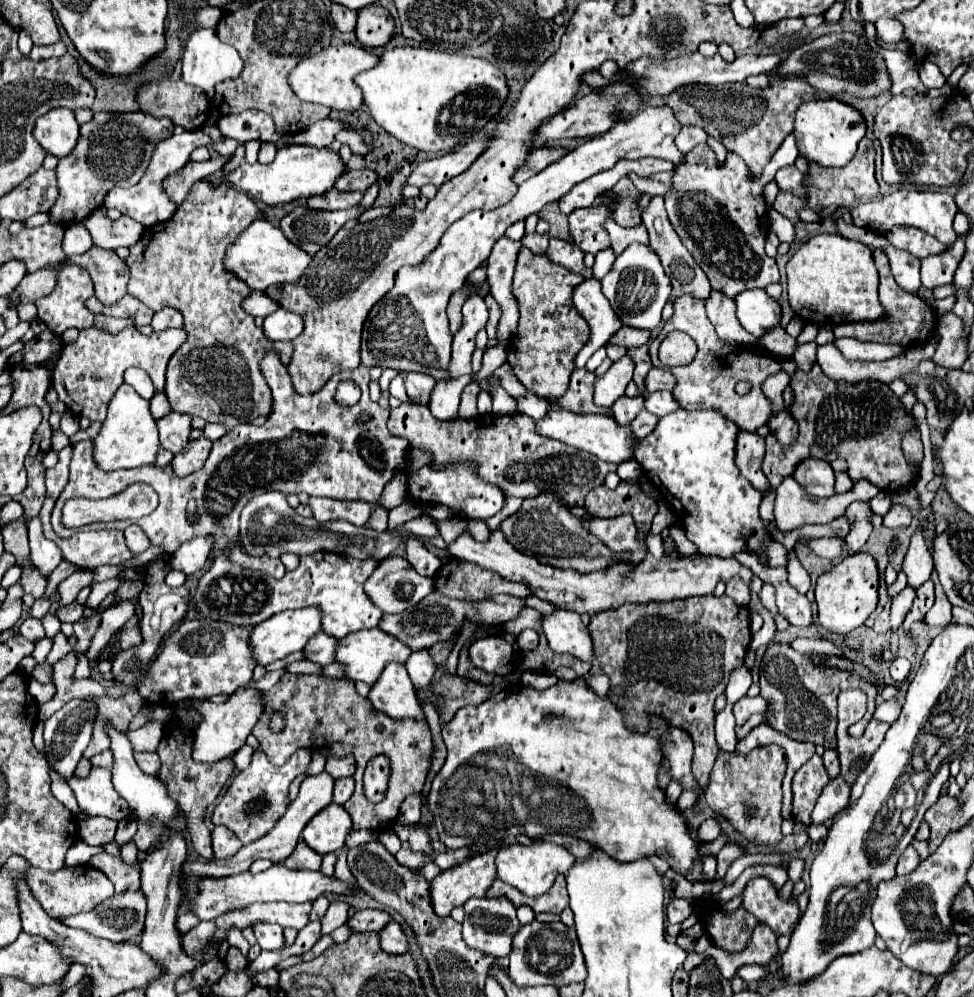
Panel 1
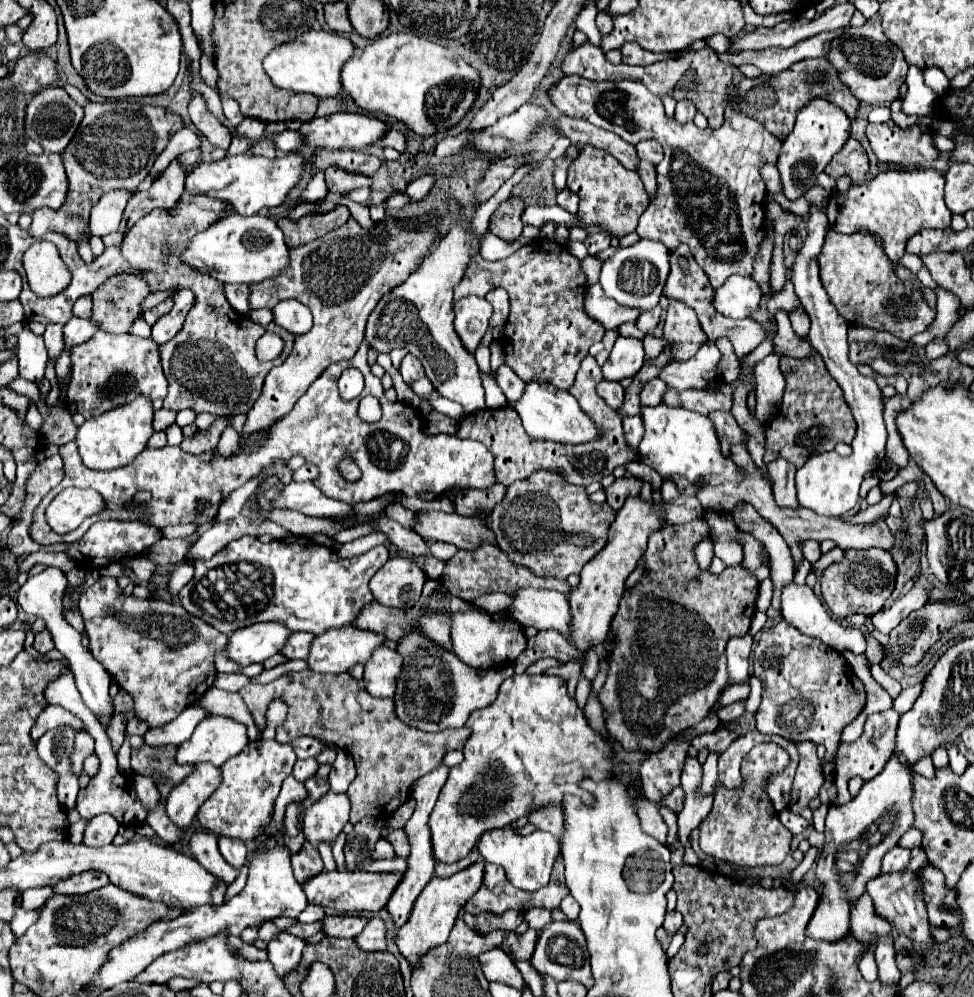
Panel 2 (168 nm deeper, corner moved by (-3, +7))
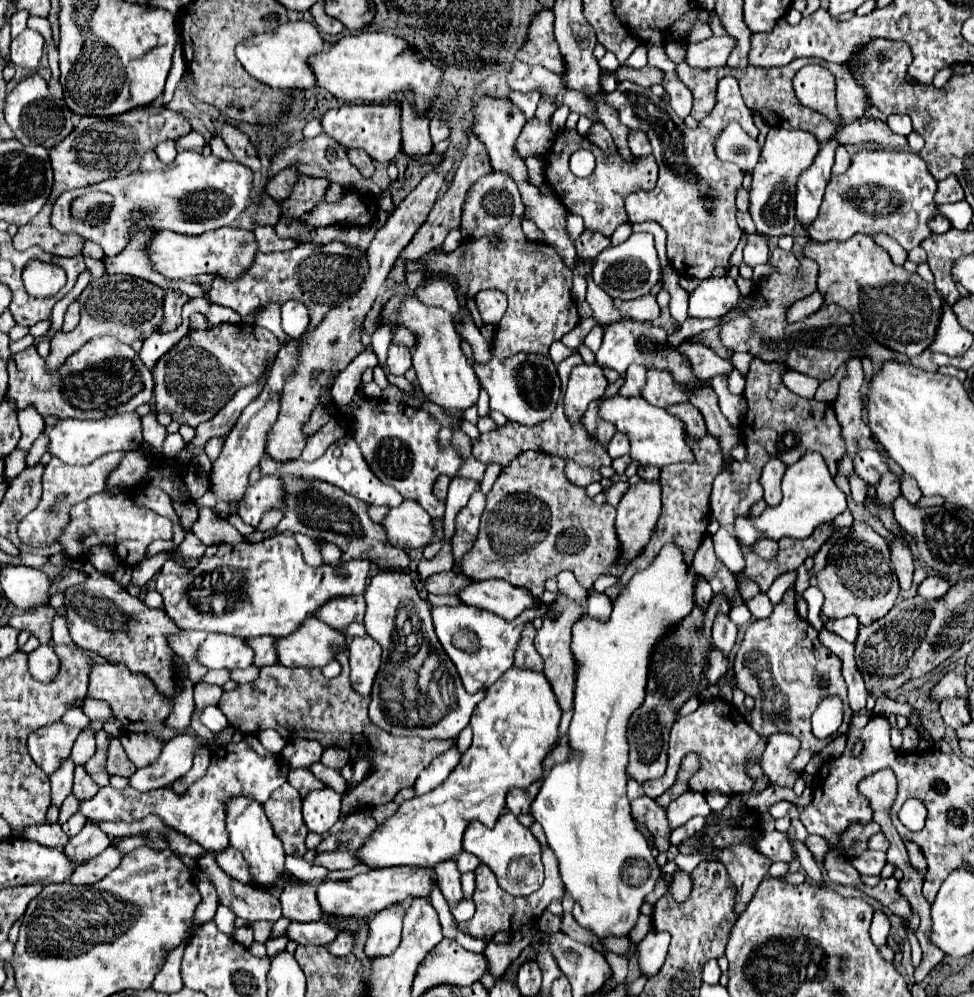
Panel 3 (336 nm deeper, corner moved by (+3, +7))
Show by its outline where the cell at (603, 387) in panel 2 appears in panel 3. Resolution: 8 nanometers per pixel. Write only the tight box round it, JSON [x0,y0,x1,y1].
[565,364,609,422]

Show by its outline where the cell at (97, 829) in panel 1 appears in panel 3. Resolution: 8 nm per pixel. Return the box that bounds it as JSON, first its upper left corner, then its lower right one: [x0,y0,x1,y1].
[65,822,111,862]

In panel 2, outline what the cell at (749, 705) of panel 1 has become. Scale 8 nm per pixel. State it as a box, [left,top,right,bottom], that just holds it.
[717,702,743,722]

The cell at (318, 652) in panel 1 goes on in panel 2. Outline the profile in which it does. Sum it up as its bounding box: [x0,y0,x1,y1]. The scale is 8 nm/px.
[281,632,313,660]

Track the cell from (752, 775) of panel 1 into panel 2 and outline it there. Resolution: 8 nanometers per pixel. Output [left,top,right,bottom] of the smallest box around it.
[699,744,793,868]

